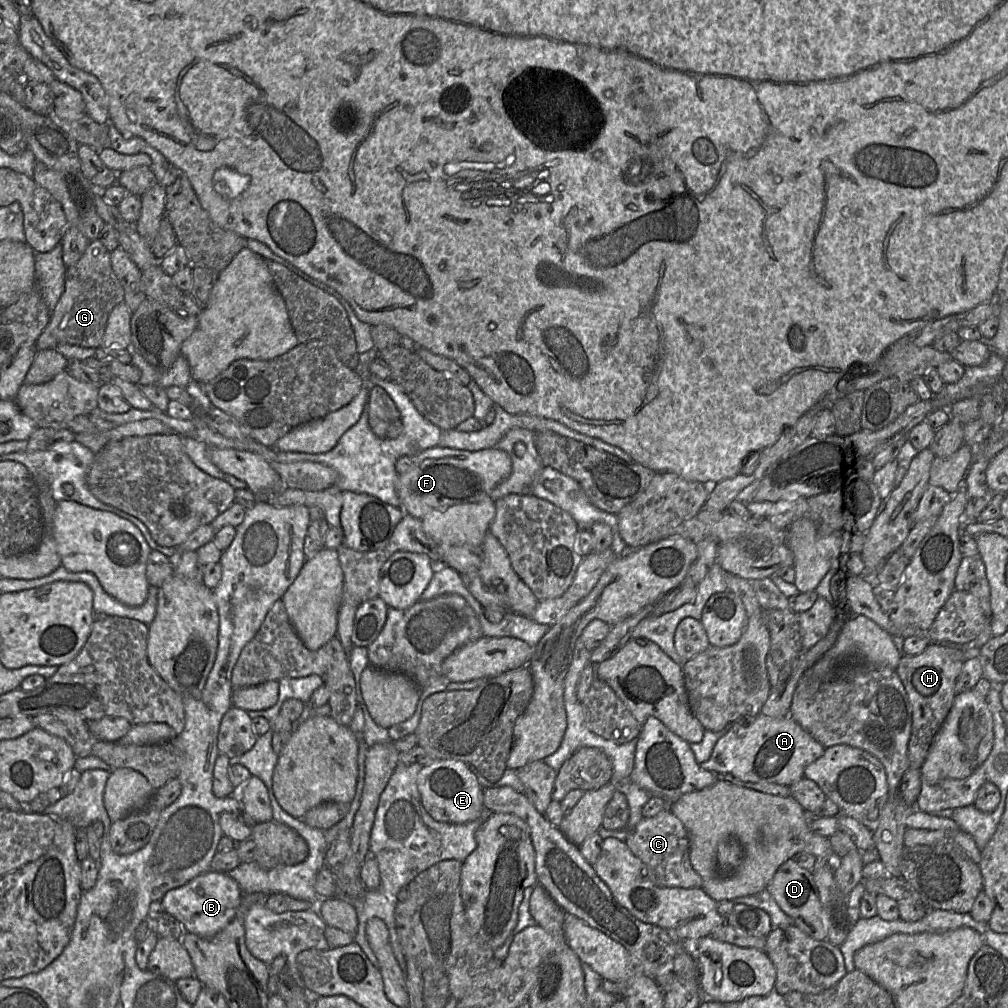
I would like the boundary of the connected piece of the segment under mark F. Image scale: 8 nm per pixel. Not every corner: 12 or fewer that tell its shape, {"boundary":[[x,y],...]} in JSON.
{"boundary":[[497,447],[428,448],[397,474],[401,508],[422,519],[475,503],[506,480]]}

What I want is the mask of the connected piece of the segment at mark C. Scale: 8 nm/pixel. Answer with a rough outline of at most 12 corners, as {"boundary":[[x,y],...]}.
{"boundary":[[671,809],[643,817],[625,843],[655,884],[702,886],[688,832]]}

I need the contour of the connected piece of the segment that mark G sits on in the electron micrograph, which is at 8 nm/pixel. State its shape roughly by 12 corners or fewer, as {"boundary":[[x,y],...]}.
{"boundary":[[91,241],[66,269],[37,350],[100,347],[124,301],[111,253]]}

